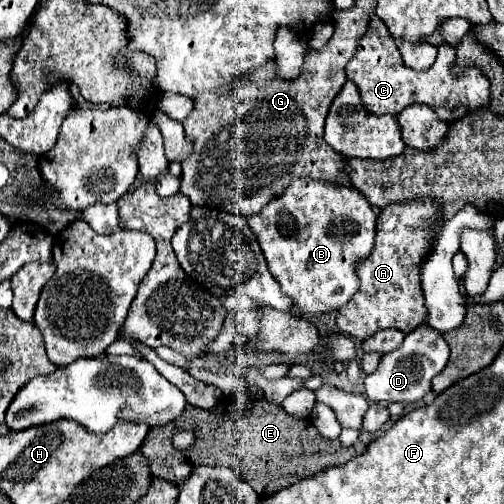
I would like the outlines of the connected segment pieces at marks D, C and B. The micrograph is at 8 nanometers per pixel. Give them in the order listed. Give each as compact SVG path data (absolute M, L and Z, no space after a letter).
M428 324L418 326L410 334L406 334L402 346L398 350L392 350L380 358L378 368L366 376L366 394L370 402L376 404L392 404L392 402L402 402L402 404L412 404L420 402L426 392L432 390L432 378L438 376L446 362L450 358L450 348L442 334Z
M372 14L368 32L362 36L354 58L346 64L346 76L358 86L362 106L366 106L370 114L400 114L410 104L428 104L436 110L438 118L454 122L490 102L490 82L478 68L466 68L460 78L454 78L452 62L454 48L444 44L440 46L438 60L430 70L416 72L406 68L394 38L390 38L390 32L386 30L386 24L376 18L376 14Z
M294 178L294 182L290 182L280 196L272 198L266 208L248 216L248 224L258 238L270 272L280 282L282 290L294 300L296 310L304 316L338 310L354 296L358 290L358 274L354 264L370 254L376 236L376 214L358 190L346 184L312 178Z

